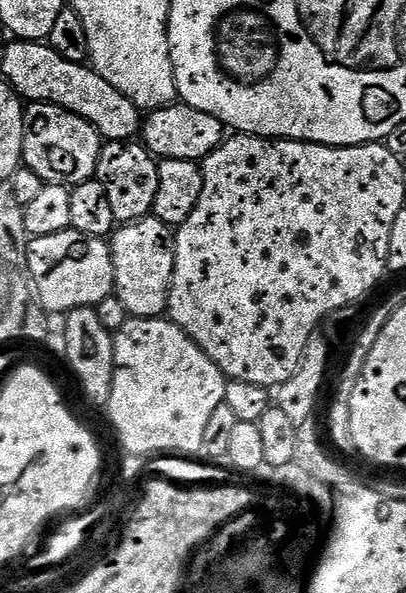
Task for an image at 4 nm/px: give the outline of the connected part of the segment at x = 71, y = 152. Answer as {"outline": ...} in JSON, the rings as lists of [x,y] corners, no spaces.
{"outline":[[[33,103],[26,108],[23,117],[23,163],[30,167],[33,173],[37,173],[37,177],[41,177],[44,184],[56,183],[70,189],[84,183],[95,175],[100,150],[101,136],[95,132],[93,125],[89,125],[81,117],[52,103]]]}

